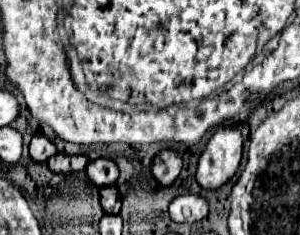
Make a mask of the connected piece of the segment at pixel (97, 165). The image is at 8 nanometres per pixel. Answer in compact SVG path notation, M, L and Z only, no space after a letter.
M98 158L88 162L86 174L96 186L110 186L118 180L118 166L108 158Z

